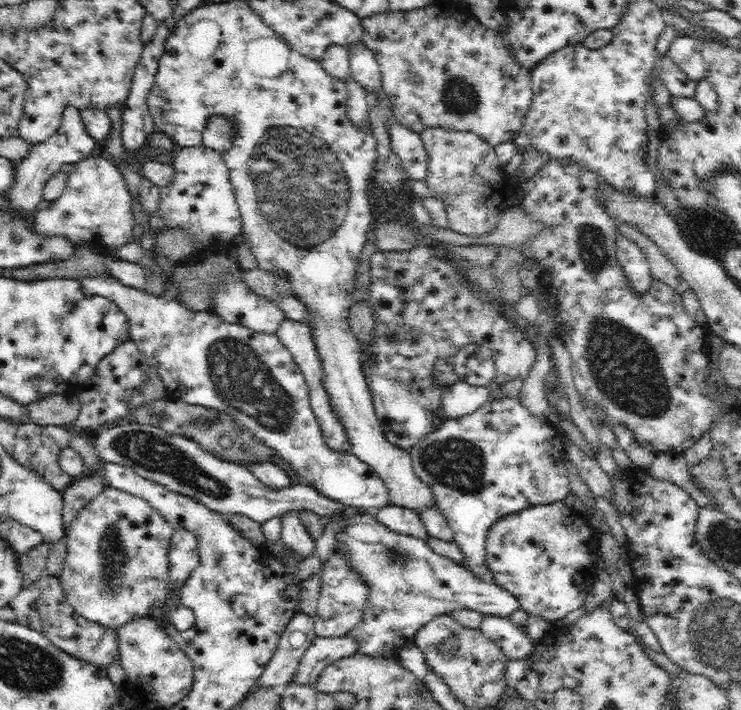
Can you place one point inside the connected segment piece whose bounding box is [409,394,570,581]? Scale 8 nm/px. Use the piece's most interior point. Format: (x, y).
(500, 459)

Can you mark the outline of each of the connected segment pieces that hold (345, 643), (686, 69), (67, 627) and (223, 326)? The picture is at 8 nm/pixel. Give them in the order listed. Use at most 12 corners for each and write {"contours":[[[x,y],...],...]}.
{"contours":[[[346,635],[317,636],[292,681],[315,688],[324,667],[356,654]],[[678,32],[667,55],[696,83],[706,77],[695,36]],[[58,576],[40,579],[36,607],[50,643],[105,671],[117,630],[90,622]],[[78,280],[128,317],[170,401],[227,412],[348,508],[390,505],[324,445],[276,333],[126,286]]]}

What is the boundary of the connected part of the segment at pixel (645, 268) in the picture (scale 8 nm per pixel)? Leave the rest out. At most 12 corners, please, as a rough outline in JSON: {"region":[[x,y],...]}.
{"region":[[621,231],[616,256],[639,292],[653,278],[644,251]]}

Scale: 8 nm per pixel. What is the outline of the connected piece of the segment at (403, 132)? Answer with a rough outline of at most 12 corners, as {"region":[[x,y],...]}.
{"region":[[389,123],[393,154],[414,180],[428,174],[420,133]]}

